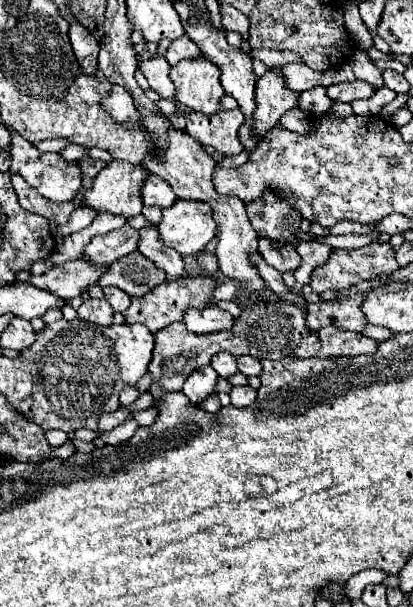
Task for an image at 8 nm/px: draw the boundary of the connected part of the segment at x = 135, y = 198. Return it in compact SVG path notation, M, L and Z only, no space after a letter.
M112 160L84 194L84 206L92 206L98 212L122 214L126 218L136 216L142 212L140 188L146 178L148 172L140 164L116 164L116 160Z

